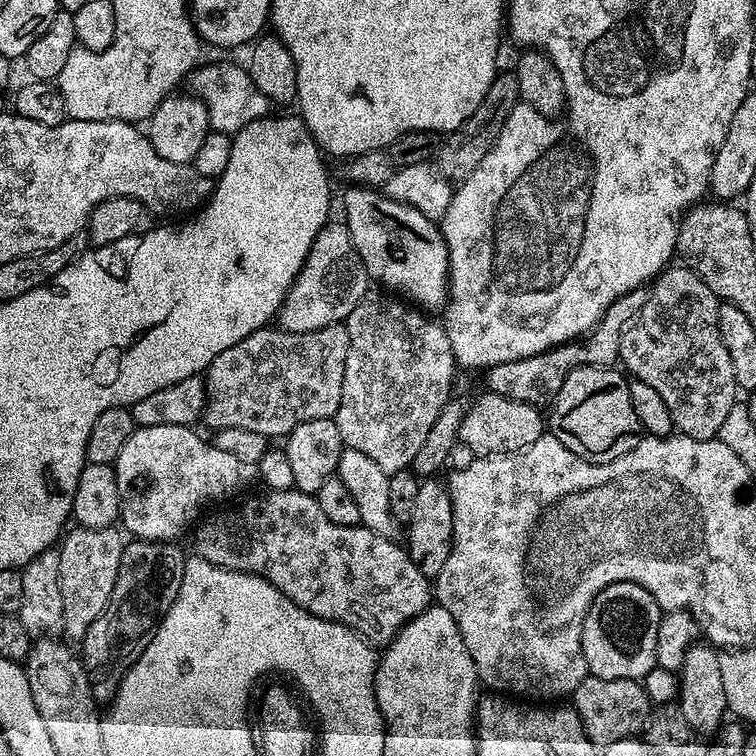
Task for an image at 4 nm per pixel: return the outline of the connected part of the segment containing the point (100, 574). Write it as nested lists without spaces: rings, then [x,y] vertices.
[[[76,526],[73,529],[73,532],[69,531],[58,544],[60,553],[58,578],[62,578],[63,635],[69,641],[80,642],[83,641],[86,630],[90,630],[90,622],[94,622],[102,615],[110,602],[110,594],[114,594],[114,582],[118,582],[118,570],[122,566],[126,540],[116,533],[115,527]]]

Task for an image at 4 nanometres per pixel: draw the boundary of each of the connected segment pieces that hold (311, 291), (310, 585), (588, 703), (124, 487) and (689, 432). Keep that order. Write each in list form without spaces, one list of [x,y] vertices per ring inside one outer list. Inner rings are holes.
[[[329,222],[314,238],[308,251],[306,262],[302,270],[294,278],[286,298],[282,302],[278,313],[279,327],[286,332],[313,332],[322,330],[326,326],[344,324],[348,316],[362,302],[362,298],[370,290],[370,281],[366,270],[362,266],[362,258],[358,258],[358,250],[354,250],[354,242],[350,242],[350,230],[342,222]]]
[[[287,488],[261,493],[261,496],[242,501],[237,508],[216,512],[209,520],[201,519],[196,532],[195,555],[219,568],[264,577],[279,592],[286,594],[288,600],[302,606],[302,610],[323,620],[345,624],[372,646],[388,645],[406,622],[422,614],[433,603],[434,588],[429,577],[414,566],[407,547],[400,545],[399,548],[395,539],[374,534],[363,526],[338,526],[338,522],[330,522],[322,506],[318,506],[315,495],[307,492]]]
[[[588,675],[572,693],[570,704],[576,709],[586,734],[597,746],[605,746],[618,742],[619,739],[635,737],[643,733],[650,719],[647,690],[638,680],[603,680]]]
[[[191,425],[137,427],[129,441],[122,446],[114,471],[119,486],[121,523],[135,539],[173,541],[180,532],[199,519],[208,504],[218,498],[228,498],[252,482],[259,475],[259,465],[243,462],[234,454],[220,450],[211,441],[206,442]]]
[[[669,266],[651,281],[646,306],[642,306],[638,318],[622,334],[619,363],[635,379],[646,382],[646,386],[651,386],[662,397],[666,410],[670,410],[673,429],[681,436],[699,440],[717,439],[726,414],[738,402],[734,366],[730,366],[730,354],[726,354],[722,334],[718,334],[719,309],[716,296],[710,286],[698,278],[698,274],[683,266]]]

